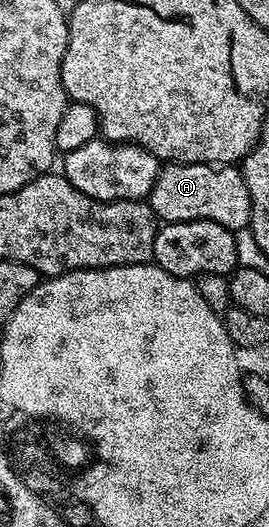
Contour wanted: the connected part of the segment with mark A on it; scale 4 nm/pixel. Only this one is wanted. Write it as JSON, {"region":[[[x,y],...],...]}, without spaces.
{"region":[[[167,162],[159,170],[148,202],[154,210],[154,218],[162,223],[203,219],[216,221],[232,232],[250,226],[252,201],[248,197],[248,185],[244,185],[241,170],[232,163]]]}

